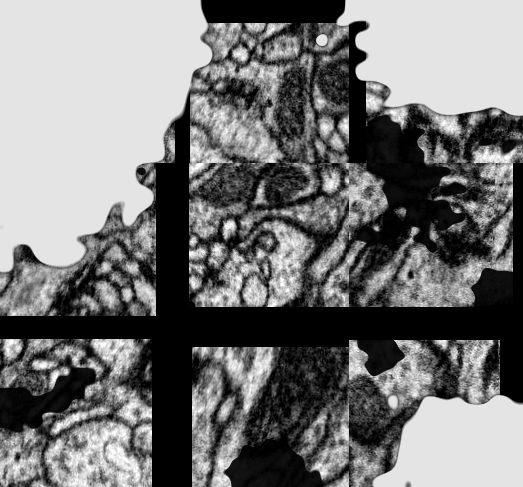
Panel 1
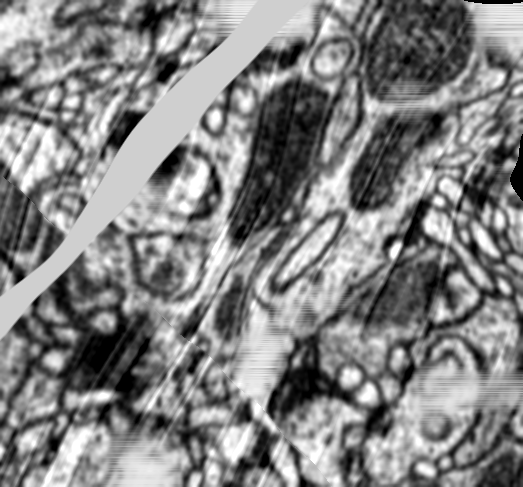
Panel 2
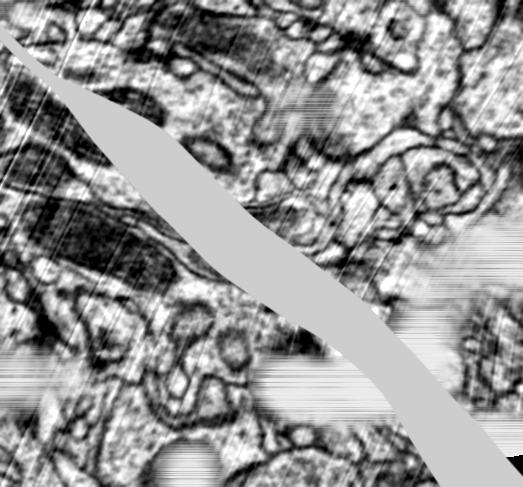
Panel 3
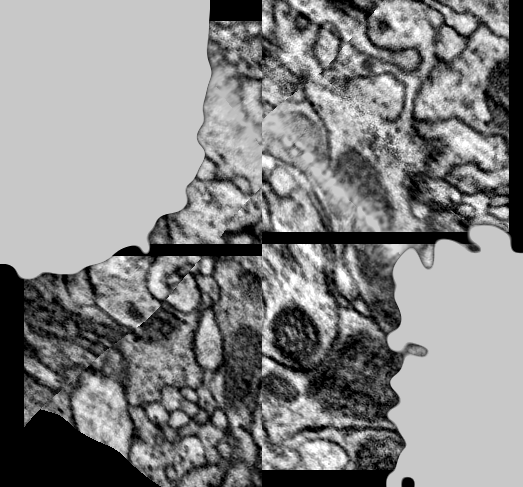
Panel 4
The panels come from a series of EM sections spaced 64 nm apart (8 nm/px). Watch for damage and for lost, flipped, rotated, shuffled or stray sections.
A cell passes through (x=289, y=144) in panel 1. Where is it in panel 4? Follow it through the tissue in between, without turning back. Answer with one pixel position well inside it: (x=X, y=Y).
(x=64, y=334)

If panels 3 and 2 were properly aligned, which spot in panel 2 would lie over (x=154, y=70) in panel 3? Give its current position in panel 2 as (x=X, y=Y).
(x=396, y=221)

